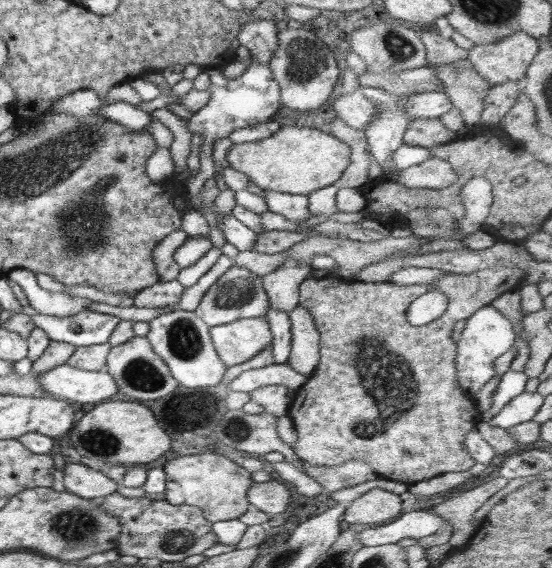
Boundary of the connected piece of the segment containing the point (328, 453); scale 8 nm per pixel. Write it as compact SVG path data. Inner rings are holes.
M517 265L492 266L486 269L479 269L474 273L460 276L454 273L443 273L435 283L423 283L422 285L396 285L392 282L384 283L368 283L365 281L348 280L338 276L336 272L328 273L324 277L306 278L299 287L299 305L310 310L318 335L320 335L319 354L320 359L316 371L303 383L294 394L294 399L289 404L287 415L294 422L294 429L297 433L297 442L292 445L294 453L310 465L325 465L325 467L333 468L351 459L361 459L370 464L370 467L377 473L378 477L399 481L405 484L414 484L425 479L436 477L446 472L466 471L475 464L474 459L468 453L465 446L465 435L477 427L480 422L481 412L478 410L476 401L470 397L461 387L457 380L456 356L457 343L452 340L452 331L454 323L460 319L468 319L477 309L490 305L493 299L506 292L518 289L520 280L524 272ZM432 290L438 290L444 293L448 298L447 310L438 319L427 323L426 325L413 326L406 319L406 310L416 297L424 295Z

